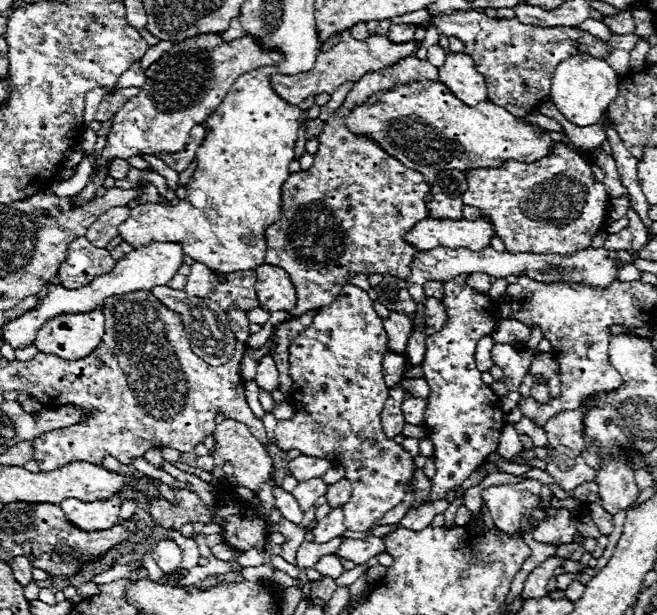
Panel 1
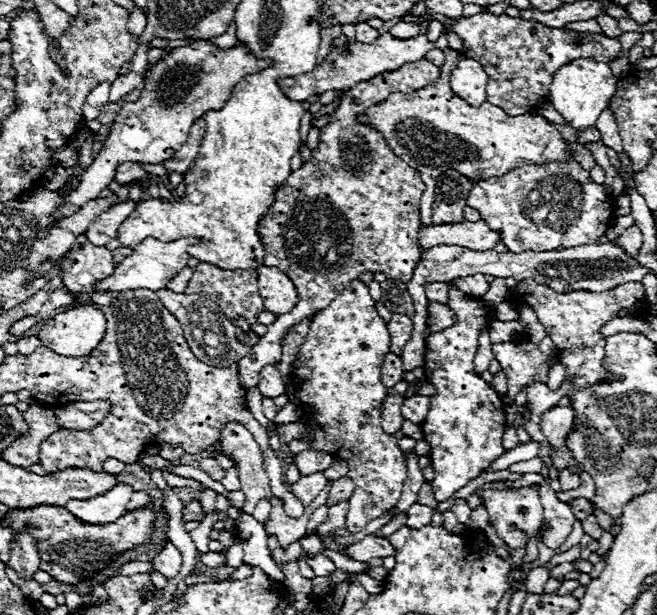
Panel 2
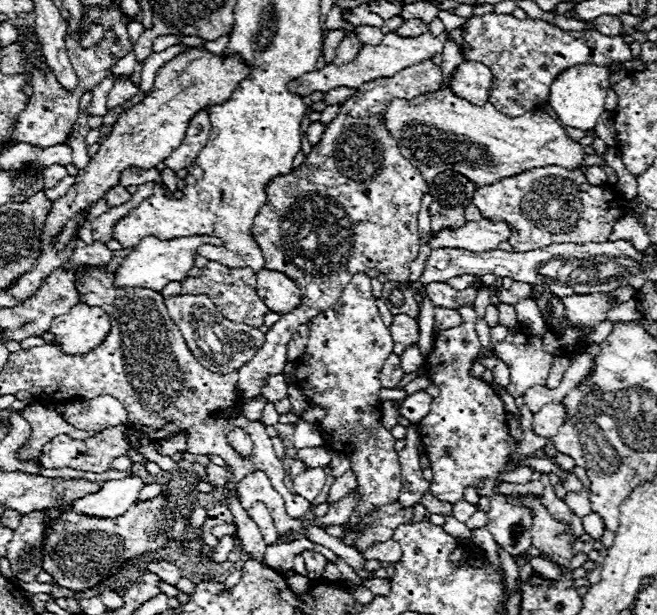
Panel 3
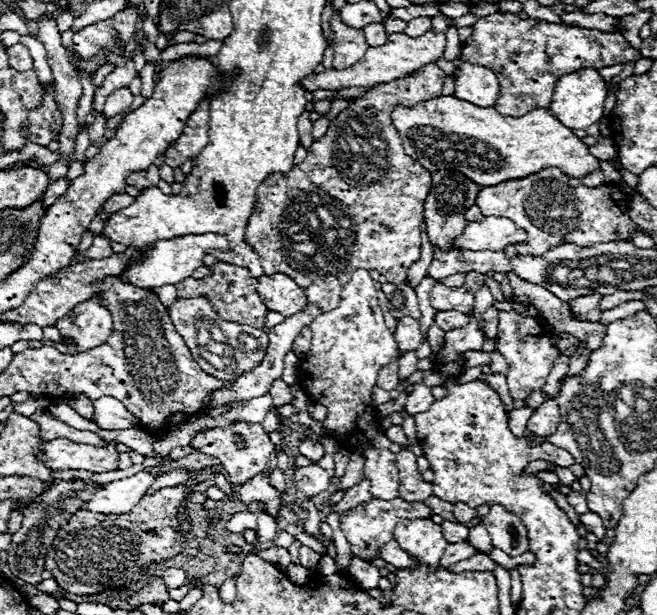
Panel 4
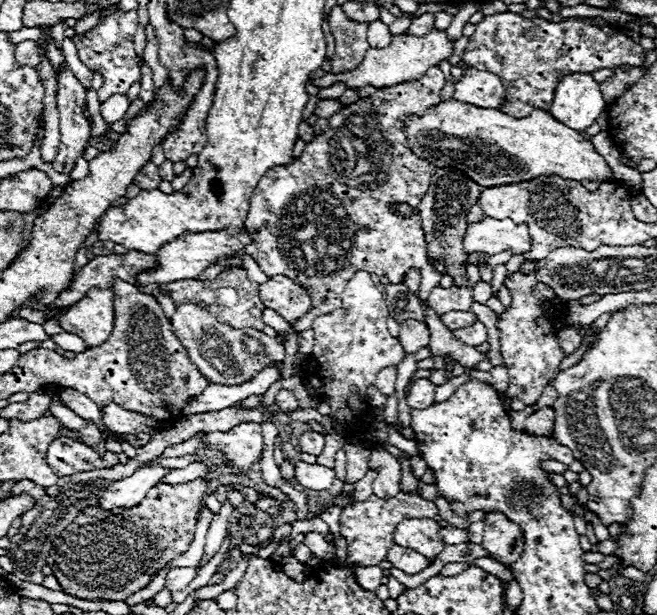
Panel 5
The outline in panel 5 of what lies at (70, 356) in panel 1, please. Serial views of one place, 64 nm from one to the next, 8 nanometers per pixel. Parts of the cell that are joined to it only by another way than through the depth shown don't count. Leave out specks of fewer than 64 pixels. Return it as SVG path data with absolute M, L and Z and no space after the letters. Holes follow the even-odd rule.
M92 288L80 304L74 304L60 320L64 332L76 334L84 340L86 348L100 346L108 340L114 324L114 308L112 308L112 290Z

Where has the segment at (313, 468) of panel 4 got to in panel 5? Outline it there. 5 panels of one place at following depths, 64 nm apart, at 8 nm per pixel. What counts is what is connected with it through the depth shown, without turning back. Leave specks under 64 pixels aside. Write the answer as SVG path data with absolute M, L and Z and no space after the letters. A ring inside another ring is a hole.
M296 462L296 480L304 490L328 490L334 482L334 470L318 466L318 464L306 464Z

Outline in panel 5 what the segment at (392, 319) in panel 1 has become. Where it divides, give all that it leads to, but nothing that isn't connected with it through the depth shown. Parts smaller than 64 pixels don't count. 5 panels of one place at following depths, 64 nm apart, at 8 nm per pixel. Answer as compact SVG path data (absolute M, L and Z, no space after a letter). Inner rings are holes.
M404 320L400 324L400 334L398 340L404 348L406 354L414 354L418 352L422 346L428 346L430 342L430 332L426 328L426 324L418 322L418 320Z

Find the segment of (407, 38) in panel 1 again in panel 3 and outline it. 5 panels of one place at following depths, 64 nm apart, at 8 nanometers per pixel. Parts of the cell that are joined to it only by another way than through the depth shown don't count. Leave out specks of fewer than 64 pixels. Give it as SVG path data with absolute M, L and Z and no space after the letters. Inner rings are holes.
M404 20L404 24L400 28L394 30L394 34L400 34L400 36L420 36L428 32L428 26L422 22L422 20Z

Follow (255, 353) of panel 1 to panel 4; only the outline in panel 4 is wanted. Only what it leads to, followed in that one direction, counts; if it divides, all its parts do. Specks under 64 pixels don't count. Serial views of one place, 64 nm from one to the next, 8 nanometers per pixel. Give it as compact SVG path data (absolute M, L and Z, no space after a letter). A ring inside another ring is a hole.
M426 64L420 70L392 80L384 84L372 86L366 94L352 101L348 108L344 108L334 120L328 124L328 132L316 140L308 156L302 164L296 164L290 172L282 174L276 172L264 180L258 188L258 206L252 214L252 220L248 220L246 228L246 240L260 252L260 262L266 274L286 274L300 288L304 288L306 298L310 304L306 304L304 312L298 312L296 316L284 318L282 324L268 330L268 348L264 360L254 366L250 372L244 372L238 376L234 386L230 390L214 392L212 408L226 406L236 400L250 400L256 396L264 396L270 388L270 382L274 378L282 376L284 368L284 356L290 352L292 342L300 328L310 326L310 322L340 302L340 292L344 284L348 284L354 270L378 270L384 274L392 284L404 284L408 268L420 260L420 222L422 222L422 206L430 190L430 178L432 174L420 168L420 164L404 154L402 140L394 126L390 124L390 112L392 106L412 106L418 100L430 100L440 96L442 84L444 84L444 72L436 64Z

